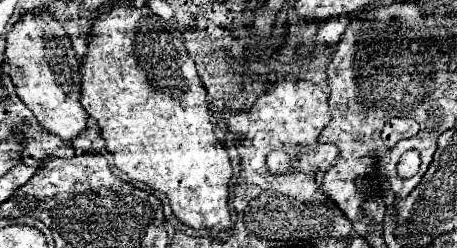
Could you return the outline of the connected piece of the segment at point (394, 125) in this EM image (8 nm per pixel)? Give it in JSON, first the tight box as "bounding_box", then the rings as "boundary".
{"bounding_box":[383,118,419,148],"boundary":[[[391,118],[383,128],[383,142],[393,148],[401,138],[411,138],[419,132],[419,124],[409,118]]]}

